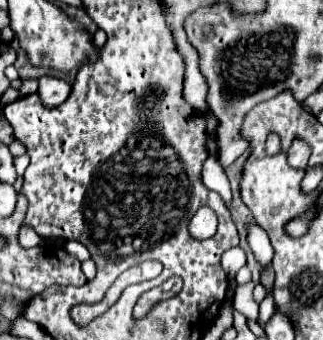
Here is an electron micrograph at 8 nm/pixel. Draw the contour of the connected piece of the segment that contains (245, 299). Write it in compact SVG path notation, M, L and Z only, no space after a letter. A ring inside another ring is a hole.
M253 281L244 285L238 285L235 290L232 305L235 310L246 315L247 319L257 322L259 316L259 304L253 299L254 287L255 283Z

